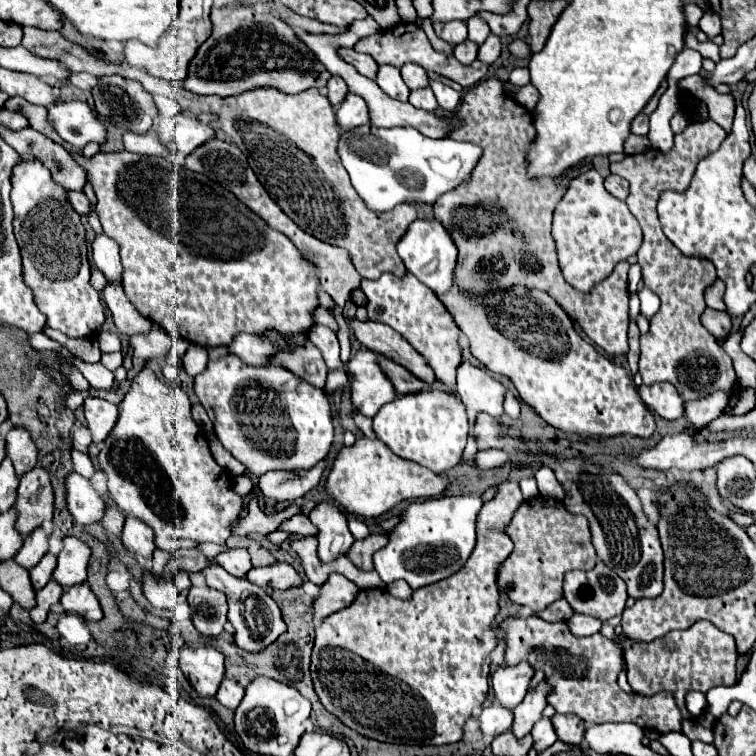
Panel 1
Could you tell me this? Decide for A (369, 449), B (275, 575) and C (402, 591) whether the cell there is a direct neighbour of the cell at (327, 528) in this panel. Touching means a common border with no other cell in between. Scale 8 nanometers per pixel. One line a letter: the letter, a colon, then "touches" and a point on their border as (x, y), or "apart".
A: touches (336, 503)
B: apart
C: apart

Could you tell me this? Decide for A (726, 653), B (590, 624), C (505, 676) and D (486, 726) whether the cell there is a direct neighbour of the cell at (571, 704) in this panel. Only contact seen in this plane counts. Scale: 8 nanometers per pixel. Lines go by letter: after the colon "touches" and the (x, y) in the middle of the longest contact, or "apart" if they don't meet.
A: touches (669, 693)
B: touches (575, 634)
C: touches (520, 663)
D: apart

